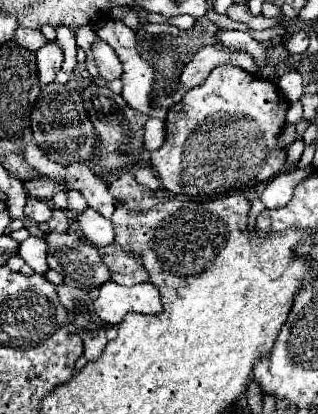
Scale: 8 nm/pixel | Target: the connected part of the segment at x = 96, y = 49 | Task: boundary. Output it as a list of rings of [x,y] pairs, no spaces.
[[[101,39],[93,43],[93,55],[97,61],[97,67],[101,71],[101,77],[105,81],[113,81],[121,77],[121,61],[117,59],[117,53]]]

